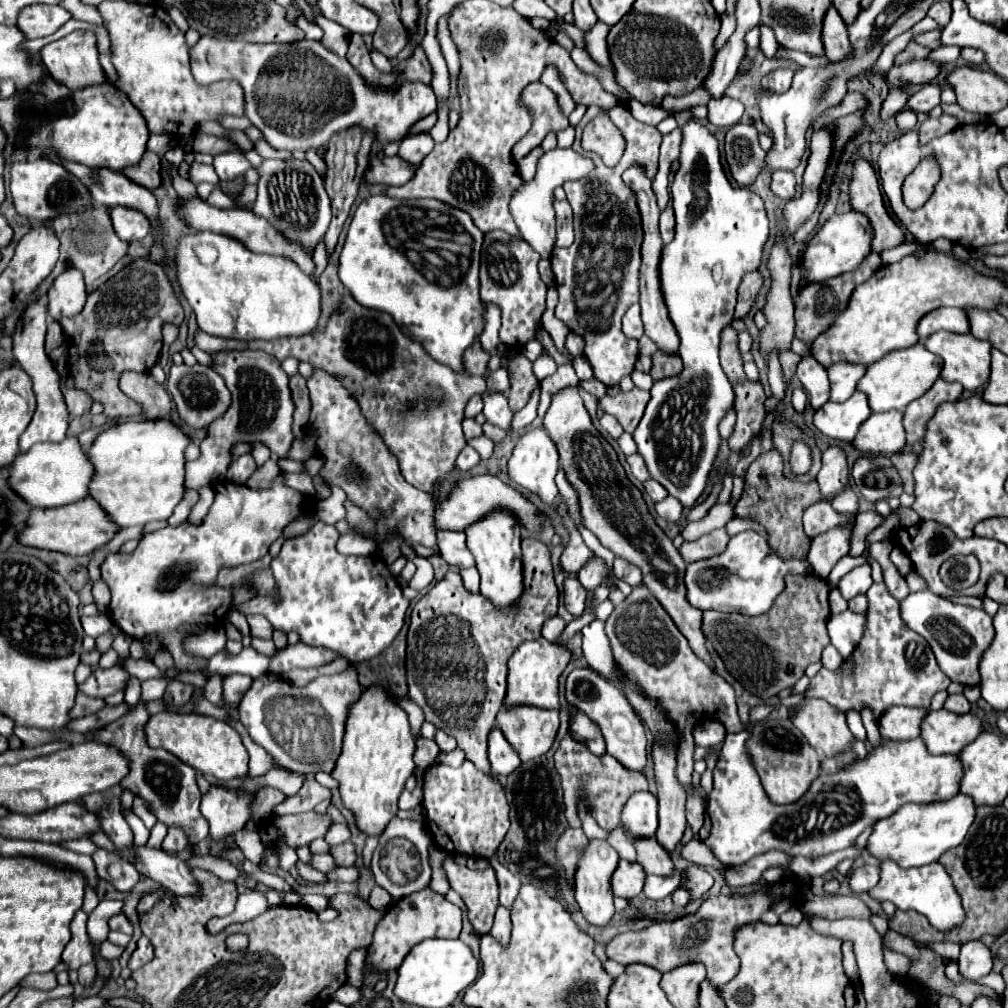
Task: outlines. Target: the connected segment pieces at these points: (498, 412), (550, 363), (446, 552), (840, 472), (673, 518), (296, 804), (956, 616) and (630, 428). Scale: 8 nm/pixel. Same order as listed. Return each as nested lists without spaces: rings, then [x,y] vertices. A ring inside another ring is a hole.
[[[484,390],[482,394],[482,402],[484,402],[484,410],[482,414],[486,416],[486,420],[490,424],[496,424],[500,426],[502,430],[510,430],[510,420],[512,420],[512,410],[508,408],[508,400],[504,396],[504,392],[490,392],[490,390]]]
[[[544,352],[544,356],[534,362],[534,374],[536,374],[538,380],[544,380],[546,376],[552,376],[552,372],[556,372],[556,364],[554,364],[554,360]]]
[[[438,530],[438,550],[440,556],[456,568],[470,568],[474,566],[474,558],[470,550],[466,548],[466,536],[464,532],[452,532],[452,530]]]
[[[828,448],[822,454],[822,470],[818,472],[818,484],[824,498],[834,498],[840,490],[844,490],[848,478],[846,456],[840,448]]]
[[[668,496],[668,498],[662,500],[662,502],[658,502],[658,504],[656,504],[656,512],[658,512],[658,516],[666,518],[666,520],[672,522],[672,524],[676,524],[678,520],[682,520],[682,516],[684,516],[682,504],[680,504],[676,498],[672,498],[672,496]]]
[[[306,778],[304,786],[296,796],[286,798],[274,808],[274,814],[284,816],[284,814],[300,814],[300,812],[310,812],[314,810],[322,800],[330,800],[330,790],[320,786],[314,778]]]
[[[930,590],[908,594],[904,602],[900,602],[902,620],[918,632],[930,644],[940,670],[962,686],[978,686],[980,684],[980,656],[986,652],[988,644],[992,644],[994,628],[992,618],[978,608],[970,608],[964,604],[954,604],[948,598],[940,598]]]
[[[634,388],[630,392],[622,392],[616,396],[604,396],[602,398],[602,408],[604,412],[612,414],[618,418],[618,422],[622,424],[622,428],[632,434],[636,430],[636,424],[640,422],[644,408],[650,400],[650,392]]]

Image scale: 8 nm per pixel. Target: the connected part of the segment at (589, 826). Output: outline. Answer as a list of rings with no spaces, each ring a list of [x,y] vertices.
[[[580,802],[580,806],[578,806],[578,816],[580,821],[582,822],[582,829],[588,838],[608,838],[610,832],[606,831],[598,826],[594,818],[584,810],[584,806],[582,806],[582,802]]]

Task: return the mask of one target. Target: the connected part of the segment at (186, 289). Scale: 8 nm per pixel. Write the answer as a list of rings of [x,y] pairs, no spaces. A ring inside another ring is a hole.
[[[196,232],[182,238],[176,262],[180,288],[206,334],[234,340],[276,340],[304,336],[318,328],[322,314],[320,286],[288,258],[254,254],[228,236]],[[202,244],[218,250],[214,264],[200,260],[196,248]]]

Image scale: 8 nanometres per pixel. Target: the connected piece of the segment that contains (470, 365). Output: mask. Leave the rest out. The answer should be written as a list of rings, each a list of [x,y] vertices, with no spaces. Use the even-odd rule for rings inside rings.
[[[476,342],[472,348],[468,348],[468,352],[464,354],[464,364],[468,368],[468,372],[472,376],[484,376],[486,372],[486,364],[488,364],[490,356],[480,348],[480,342]]]

